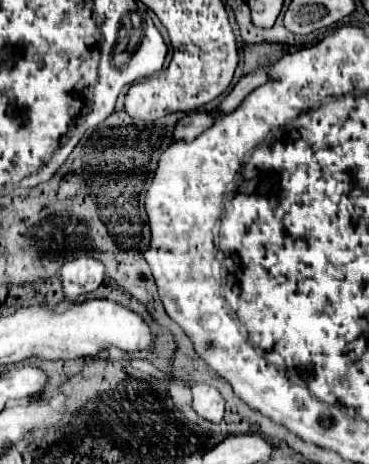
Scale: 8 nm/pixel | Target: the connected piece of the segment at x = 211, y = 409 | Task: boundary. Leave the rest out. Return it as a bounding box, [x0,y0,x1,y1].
[193,384,225,422]

